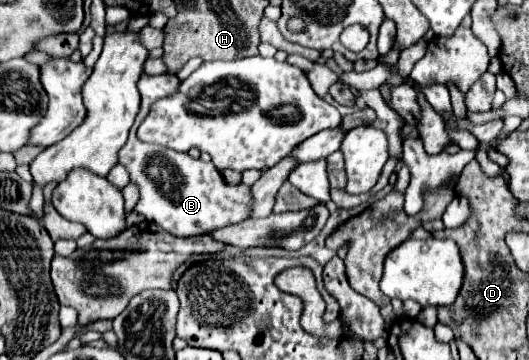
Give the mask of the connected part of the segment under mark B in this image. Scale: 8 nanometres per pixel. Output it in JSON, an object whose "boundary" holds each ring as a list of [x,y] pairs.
{"boundary":[[[142,74],[140,76],[138,92],[142,96],[142,106],[140,106],[136,122],[130,130],[128,142],[120,150],[120,164],[124,164],[128,168],[132,182],[138,184],[138,188],[140,188],[140,200],[134,210],[138,214],[142,214],[146,220],[162,226],[166,232],[170,232],[178,238],[190,238],[190,236],[210,234],[218,228],[238,224],[246,218],[250,218],[254,198],[252,198],[250,186],[226,184],[212,162],[204,164],[202,160],[194,160],[188,154],[180,154],[176,150],[146,144],[136,138],[136,130],[138,130],[140,122],[146,118],[152,102],[174,94],[178,90],[178,86],[180,86],[180,80],[174,74],[164,74],[164,76]]]}

